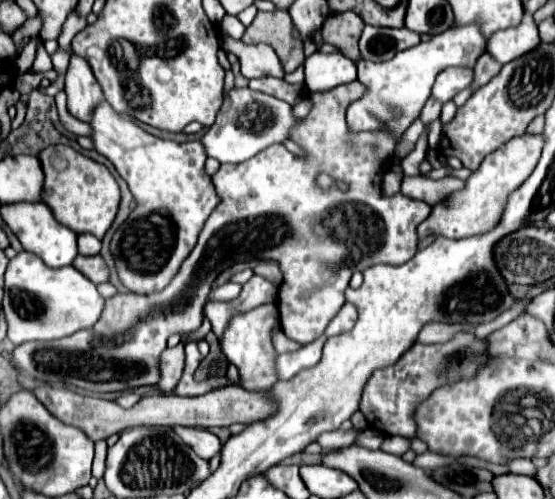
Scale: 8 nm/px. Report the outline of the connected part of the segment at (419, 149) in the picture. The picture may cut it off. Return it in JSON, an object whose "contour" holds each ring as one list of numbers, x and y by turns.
{"contour":[[426,131,422,133,422,137,418,139,414,151,408,154,401,165,405,176,417,176,420,174,419,165,426,158]]}

